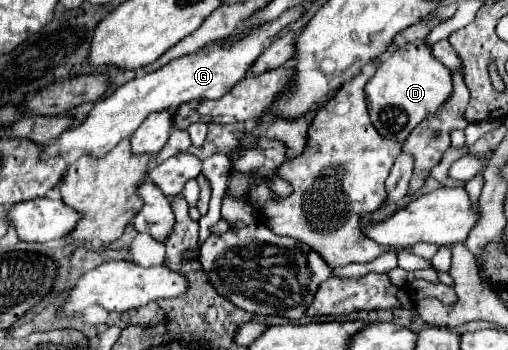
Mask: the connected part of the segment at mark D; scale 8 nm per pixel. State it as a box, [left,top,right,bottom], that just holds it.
[365,42,451,142]

